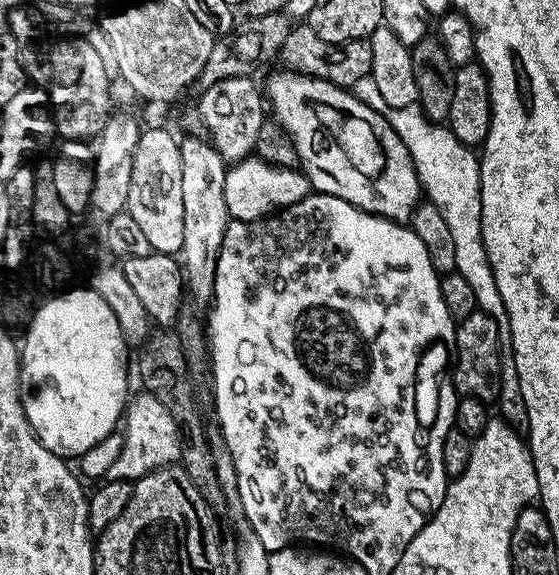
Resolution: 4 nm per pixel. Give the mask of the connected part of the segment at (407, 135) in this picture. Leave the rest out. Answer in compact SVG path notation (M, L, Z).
M370 75L360 78L360 82L354 84L352 91L356 98L360 98L360 102L372 106L372 110L384 113L386 121L392 126L392 130L396 130L396 134L402 139L404 146L408 148L408 154L414 163L414 173L418 175L418 182L425 199L434 204L436 210L440 210L441 216L444 217L444 222L448 222L448 231L451 232L452 242L456 245L456 270L468 281L468 286L472 286L479 309L486 312L496 322L498 349L500 350L500 394L496 401L496 407L502 411L499 412L501 419L505 420L511 428L515 430L525 429L528 422L528 410L524 406L524 394L520 394L520 378L516 374L508 310L504 306L504 298L500 298L500 290L496 290L496 278L492 274L492 266L488 262L488 254L484 250L484 242L482 241L482 187L480 186L482 166L475 149L460 143L456 134L450 131L445 123L428 119L417 103L409 104L406 108L387 108L384 98L380 95L380 90L376 87L376 82Z

